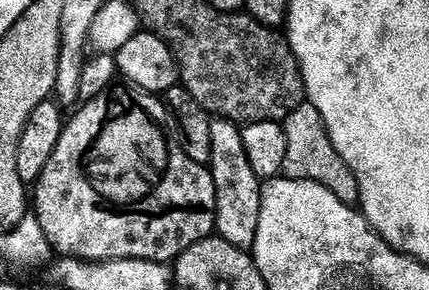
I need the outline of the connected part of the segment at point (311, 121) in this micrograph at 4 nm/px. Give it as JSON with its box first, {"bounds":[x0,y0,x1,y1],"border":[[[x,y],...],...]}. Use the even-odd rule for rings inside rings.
{"bounds":[282,101,360,207],"border":[[[308,101],[302,103],[284,120],[284,126],[288,137],[288,150],[284,156],[282,175],[288,179],[316,181],[316,185],[324,185],[328,193],[340,197],[344,205],[354,207],[360,197],[360,185],[352,169],[348,169],[344,157],[336,153],[336,145],[332,145],[332,137],[328,137],[328,129],[324,125],[324,117],[320,117],[320,109],[316,109],[316,105]]]}

